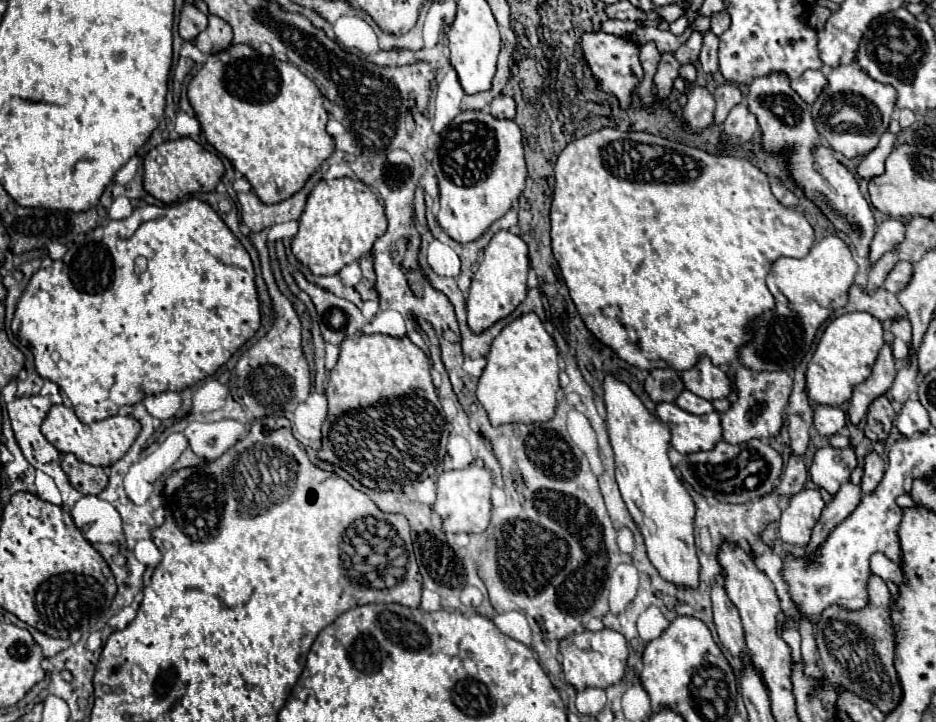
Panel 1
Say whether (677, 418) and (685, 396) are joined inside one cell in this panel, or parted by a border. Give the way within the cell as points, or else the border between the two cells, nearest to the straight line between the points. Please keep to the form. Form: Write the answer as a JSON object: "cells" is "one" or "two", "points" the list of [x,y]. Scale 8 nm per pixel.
{"cells":"two","points":[[675,403],[682,410],[686,410],[690,414],[697,414],[698,416],[715,411]]}

